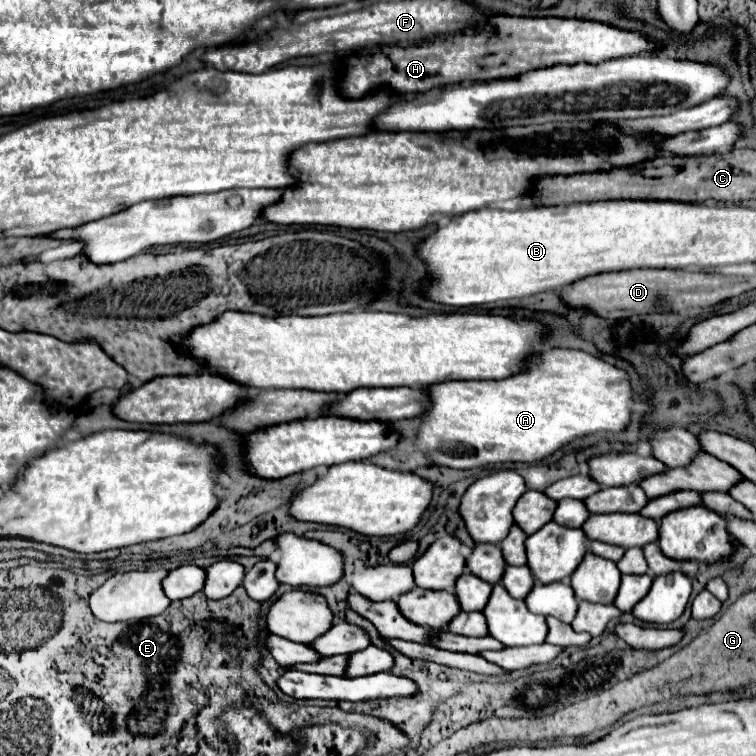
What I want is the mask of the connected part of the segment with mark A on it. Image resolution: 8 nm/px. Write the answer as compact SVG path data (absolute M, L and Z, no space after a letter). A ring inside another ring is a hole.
M570 348L542 350L542 352L538 352L532 358L536 358L536 360L530 366L530 370L524 372L524 374L516 374L512 378L504 378L504 380L480 380L480 382L472 382L472 380L470 382L460 382L458 380L458 382L444 382L444 384L432 386L430 388L432 408L422 416L424 424L422 424L420 432L418 432L418 446L420 446L420 450L426 452L426 456L432 462L436 462L440 466L448 466L448 468L480 468L480 466L500 464L500 462L526 462L526 464L532 464L532 462L540 462L544 458L552 456L554 452L558 452L566 444L574 442L574 438L584 438L584 436L598 434L598 432L624 432L630 426L630 420L632 420L632 408L630 408L630 404L632 404L632 398L634 398L634 390L632 390L632 384L628 380L628 374L624 370L620 370L620 368L616 368L616 366L604 362L602 358L592 356L592 354L584 352L584 350L570 350Z

